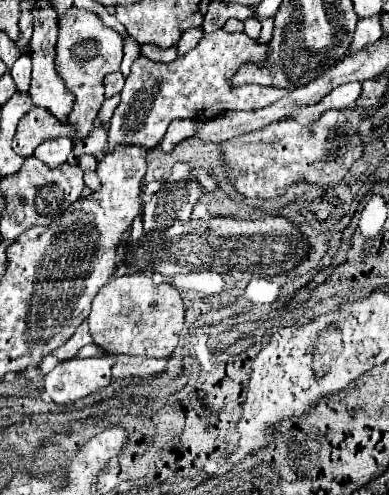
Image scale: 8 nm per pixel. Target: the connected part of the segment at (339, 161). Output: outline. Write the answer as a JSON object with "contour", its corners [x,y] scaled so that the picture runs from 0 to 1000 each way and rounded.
{"contour":[[[913,218],[841,222],[799,251],[774,255],[769,246],[717,242],[671,263],[573,287],[568,307],[594,347],[594,372],[640,400],[712,400],[733,376],[774,364],[820,376],[866,372],[892,352],[897,335],[933,311],[928,283],[913,271],[928,238],[943,230],[954,226],[918,226]]]}

